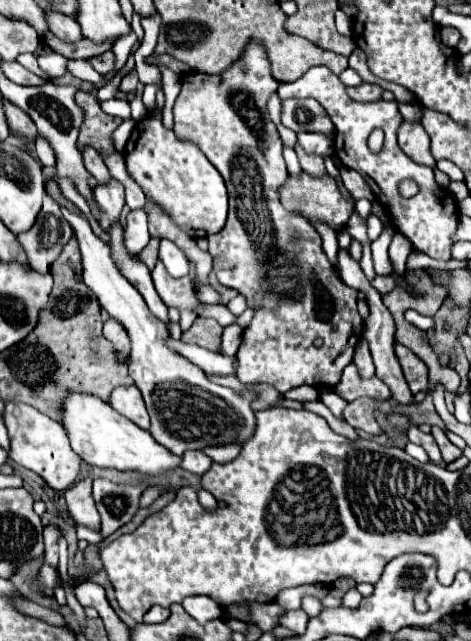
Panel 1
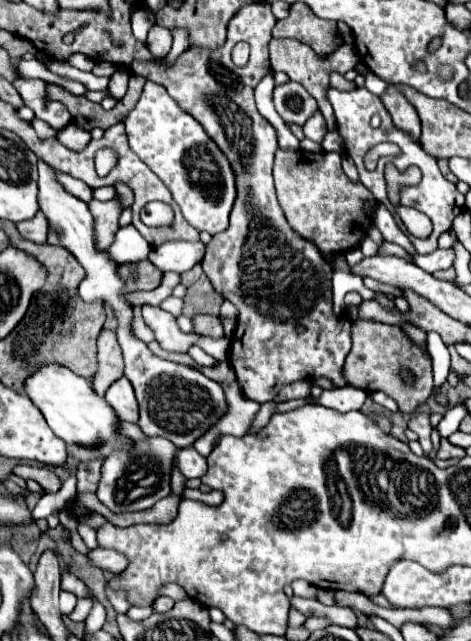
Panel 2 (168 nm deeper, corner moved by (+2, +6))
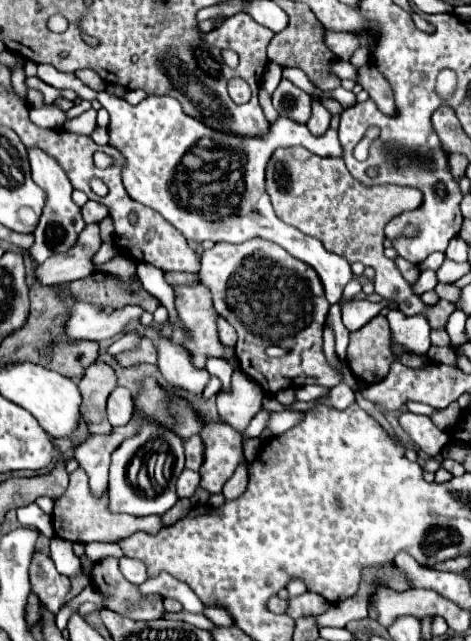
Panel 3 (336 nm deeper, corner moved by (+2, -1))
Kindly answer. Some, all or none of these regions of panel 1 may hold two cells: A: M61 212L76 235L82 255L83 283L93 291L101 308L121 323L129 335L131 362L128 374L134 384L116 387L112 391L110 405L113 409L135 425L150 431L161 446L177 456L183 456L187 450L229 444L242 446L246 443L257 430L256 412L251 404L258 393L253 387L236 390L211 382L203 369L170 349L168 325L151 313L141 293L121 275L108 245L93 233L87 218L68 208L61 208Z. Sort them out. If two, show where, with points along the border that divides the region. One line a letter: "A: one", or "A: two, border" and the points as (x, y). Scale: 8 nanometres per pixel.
A: two, border (134, 384), (142, 395), (148, 413), (149, 429)

